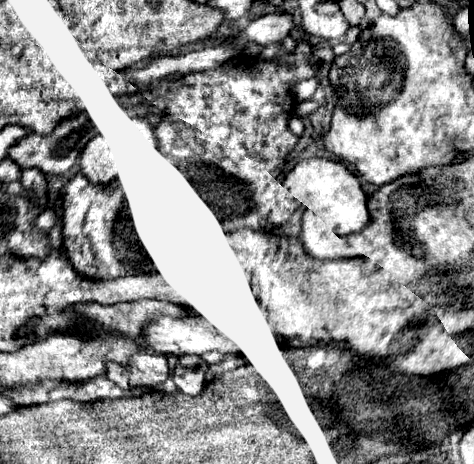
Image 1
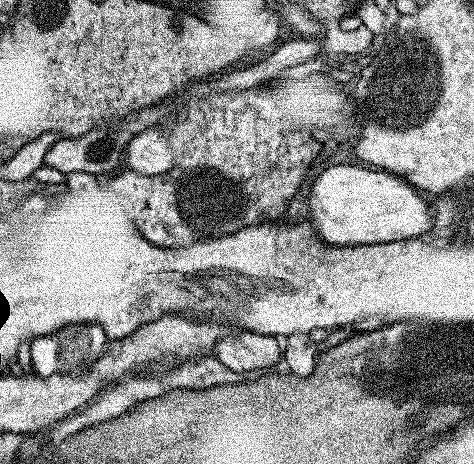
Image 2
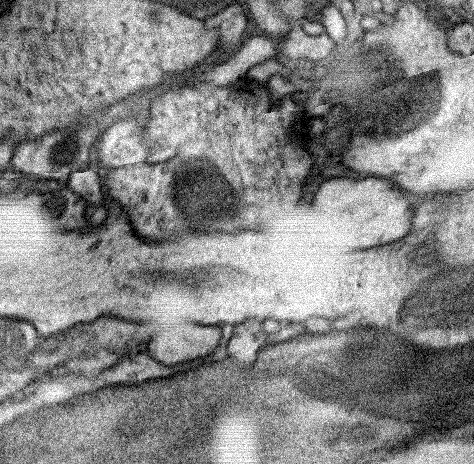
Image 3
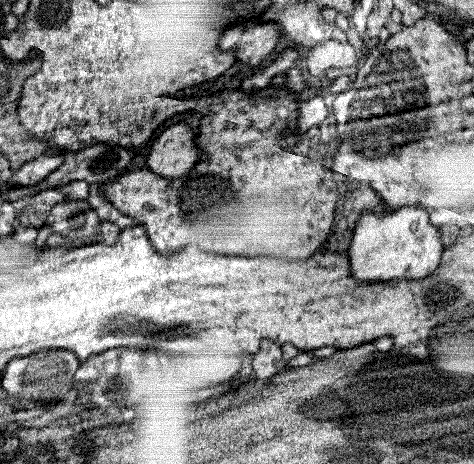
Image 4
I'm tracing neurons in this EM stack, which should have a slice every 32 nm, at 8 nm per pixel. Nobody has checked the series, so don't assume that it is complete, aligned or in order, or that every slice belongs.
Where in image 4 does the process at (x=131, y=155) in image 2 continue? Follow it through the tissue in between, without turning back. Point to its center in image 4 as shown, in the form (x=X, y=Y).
(x=175, y=152)

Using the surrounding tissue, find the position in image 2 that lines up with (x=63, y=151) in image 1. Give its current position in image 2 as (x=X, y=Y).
(x=103, y=152)

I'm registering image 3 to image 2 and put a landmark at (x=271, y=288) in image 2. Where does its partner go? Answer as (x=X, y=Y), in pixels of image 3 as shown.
(x=232, y=280)

